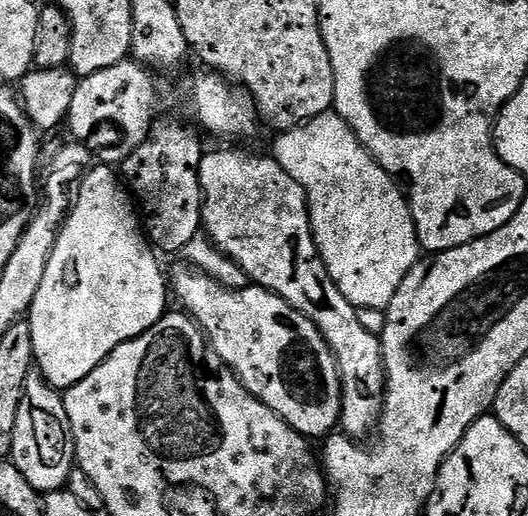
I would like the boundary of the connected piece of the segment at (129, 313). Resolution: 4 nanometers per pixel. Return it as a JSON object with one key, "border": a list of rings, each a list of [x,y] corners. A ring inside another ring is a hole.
{"border":[[[110,166],[91,167],[77,185],[72,207],[48,258],[44,282],[40,282],[28,313],[34,362],[51,386],[65,390],[79,384],[107,360],[116,346],[144,334],[166,315],[168,280],[162,277],[162,268],[154,256],[158,257],[147,239],[139,209],[119,173]]]}

